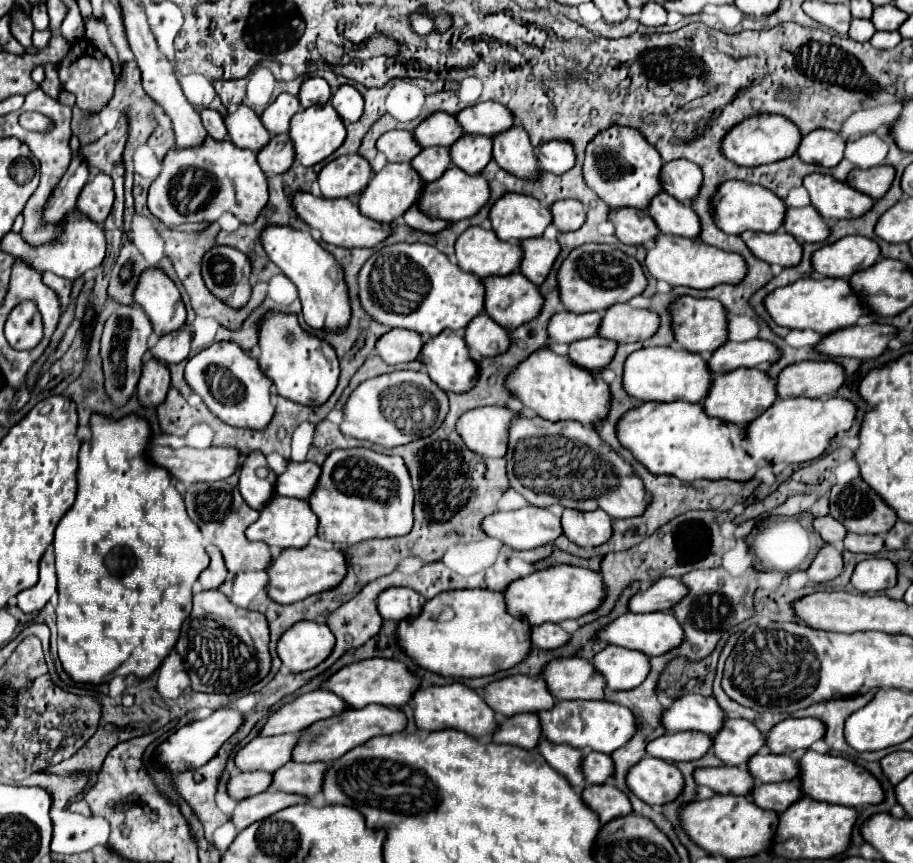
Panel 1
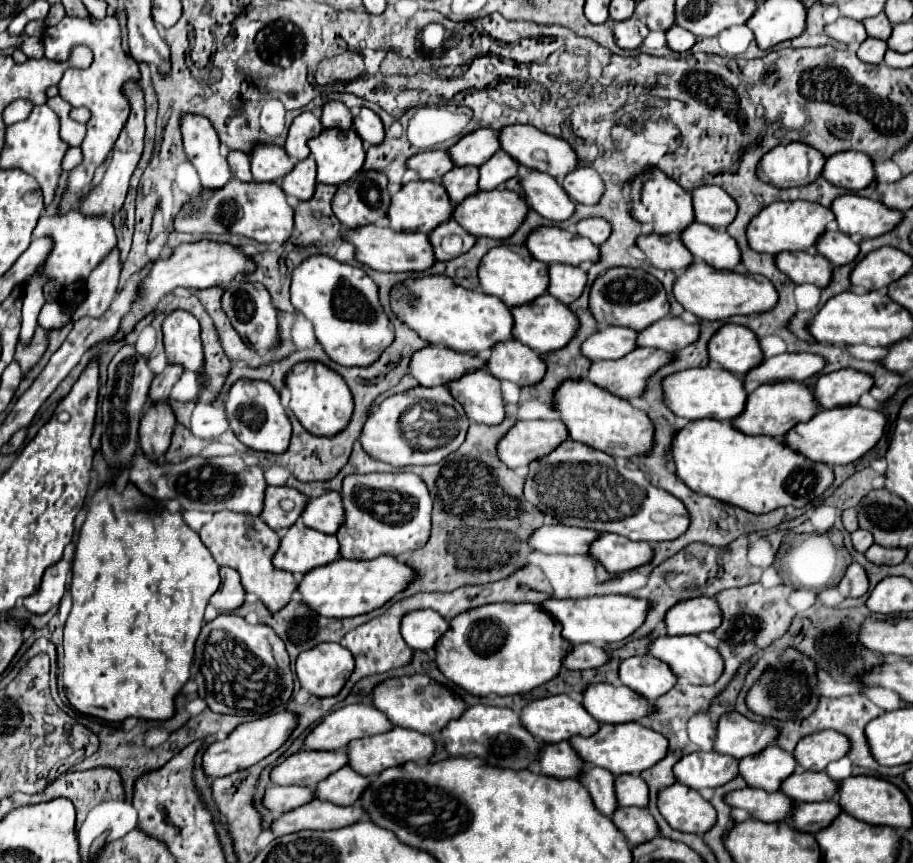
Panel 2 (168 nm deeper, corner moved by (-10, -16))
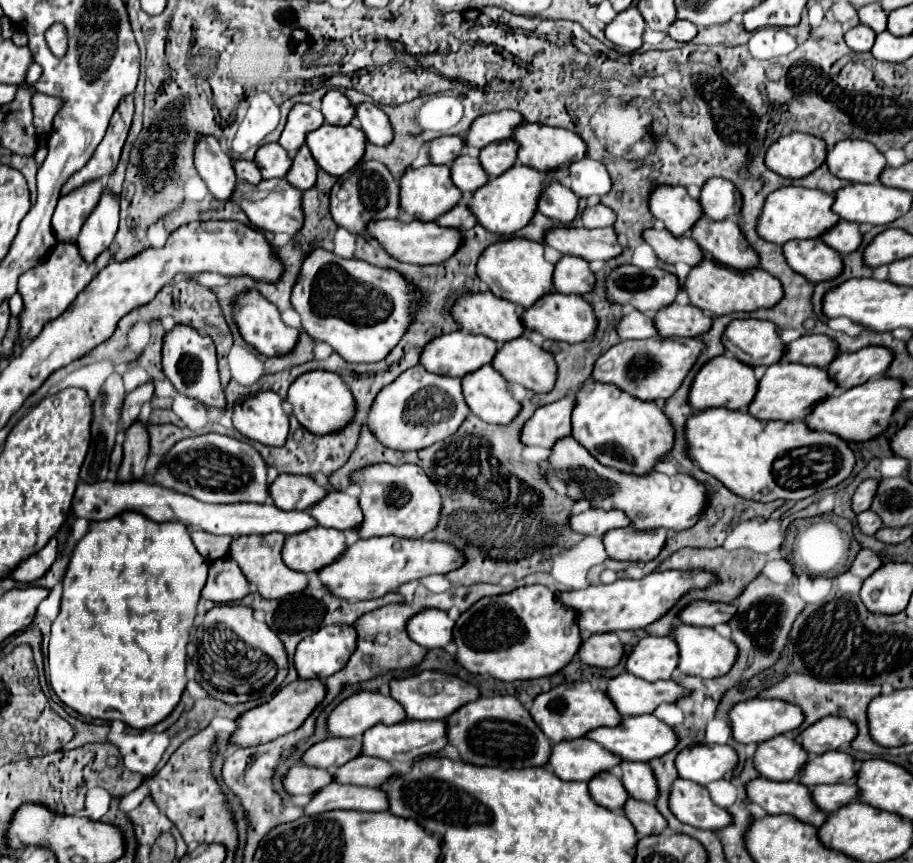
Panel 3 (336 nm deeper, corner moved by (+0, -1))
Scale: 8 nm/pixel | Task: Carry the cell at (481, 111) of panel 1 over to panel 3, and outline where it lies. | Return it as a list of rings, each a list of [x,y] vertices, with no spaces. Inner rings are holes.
[[[524,121],[524,123],[518,125],[518,129],[514,129],[512,139],[516,139],[518,145],[520,145],[518,159],[522,161],[522,165],[532,167],[532,169],[540,169],[540,171],[556,171],[562,165],[566,167],[572,161],[582,159],[584,153],[586,153],[586,145],[576,133],[562,129],[562,127],[550,127],[550,125],[544,125],[544,123]]]

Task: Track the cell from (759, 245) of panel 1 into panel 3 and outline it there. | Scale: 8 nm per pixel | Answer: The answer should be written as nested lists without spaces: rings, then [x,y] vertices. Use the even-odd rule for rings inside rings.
[[[818,237],[812,241],[788,241],[784,245],[784,257],[796,273],[812,283],[834,279],[842,271],[842,257]]]

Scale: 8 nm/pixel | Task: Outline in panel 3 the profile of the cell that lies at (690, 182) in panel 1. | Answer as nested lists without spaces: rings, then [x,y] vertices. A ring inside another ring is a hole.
[[[708,179],[700,191],[700,207],[702,215],[712,221],[722,221],[728,215],[736,215],[742,207],[742,197],[738,189],[724,179]]]

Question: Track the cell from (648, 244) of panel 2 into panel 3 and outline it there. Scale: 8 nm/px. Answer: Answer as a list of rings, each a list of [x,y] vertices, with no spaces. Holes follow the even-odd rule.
[[[650,227],[650,229],[644,229],[644,241],[654,249],[658,259],[662,259],[664,263],[682,261],[682,263],[688,263],[690,267],[694,267],[702,259],[700,247],[688,235],[674,237],[666,229]]]

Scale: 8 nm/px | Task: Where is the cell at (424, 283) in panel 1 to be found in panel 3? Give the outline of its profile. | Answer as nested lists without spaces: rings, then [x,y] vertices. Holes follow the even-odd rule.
[[[492,291],[464,293],[452,305],[452,317],[456,317],[456,325],[462,331],[490,337],[496,343],[516,339],[524,333],[518,307],[496,297]]]

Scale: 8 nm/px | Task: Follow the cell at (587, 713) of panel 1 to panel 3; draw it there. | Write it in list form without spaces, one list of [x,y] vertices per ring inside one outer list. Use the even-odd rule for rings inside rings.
[[[636,715],[636,717],[622,717],[620,725],[616,727],[600,727],[586,733],[588,739],[600,743],[610,753],[620,755],[622,761],[650,761],[654,757],[662,757],[676,745],[676,735],[672,727],[656,719],[654,715]]]

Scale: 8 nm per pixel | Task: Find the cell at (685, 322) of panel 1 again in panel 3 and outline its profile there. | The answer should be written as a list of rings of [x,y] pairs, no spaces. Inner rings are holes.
[[[752,317],[730,321],[722,335],[722,345],[728,355],[750,367],[778,363],[784,351],[776,325]]]

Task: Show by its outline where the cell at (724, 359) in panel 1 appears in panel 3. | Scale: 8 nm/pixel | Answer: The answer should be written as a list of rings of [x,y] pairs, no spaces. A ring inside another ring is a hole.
[[[804,335],[784,345],[784,359],[788,363],[802,363],[814,367],[828,367],[838,355],[836,343],[826,335]]]

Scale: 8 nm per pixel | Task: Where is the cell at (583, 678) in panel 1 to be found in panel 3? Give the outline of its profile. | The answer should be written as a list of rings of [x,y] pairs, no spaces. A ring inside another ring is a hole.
[[[622,673],[618,677],[608,679],[606,695],[616,705],[620,715],[644,715],[652,713],[660,703],[684,697],[688,691],[682,689],[678,683],[670,681],[656,681],[648,683],[632,673]]]

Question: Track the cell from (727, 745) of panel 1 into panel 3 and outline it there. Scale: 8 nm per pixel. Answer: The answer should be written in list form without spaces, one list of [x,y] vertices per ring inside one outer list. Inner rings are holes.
[[[776,735],[764,743],[756,745],[752,757],[754,769],[772,781],[790,781],[806,763],[806,751],[800,741],[788,735]]]

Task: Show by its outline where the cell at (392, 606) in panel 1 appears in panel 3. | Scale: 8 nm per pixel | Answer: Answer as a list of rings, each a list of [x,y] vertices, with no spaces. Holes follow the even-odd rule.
[[[422,609],[408,619],[408,637],[426,649],[440,649],[452,643],[454,621],[440,609]]]

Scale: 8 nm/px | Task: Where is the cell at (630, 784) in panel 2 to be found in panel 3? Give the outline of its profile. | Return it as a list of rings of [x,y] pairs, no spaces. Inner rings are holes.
[[[622,761],[620,765],[622,771],[622,785],[628,791],[630,797],[638,801],[656,801],[656,779],[646,763],[632,763],[632,761]]]

